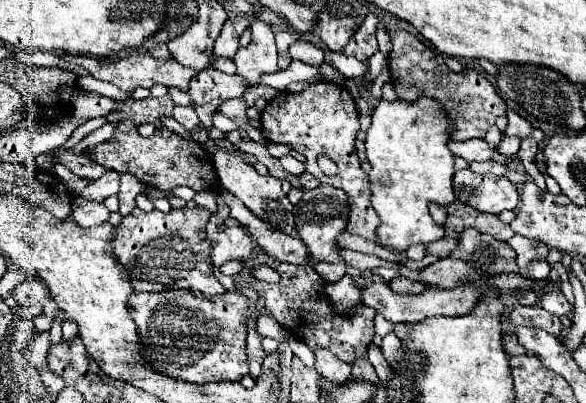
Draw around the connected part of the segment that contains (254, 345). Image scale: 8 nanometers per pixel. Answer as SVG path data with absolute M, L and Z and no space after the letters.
M256 329L248 331L248 345L246 345L246 353L248 353L248 361L250 361L250 375L254 377L254 381L260 377L262 371L262 361L266 357L266 351L262 347L262 335Z

